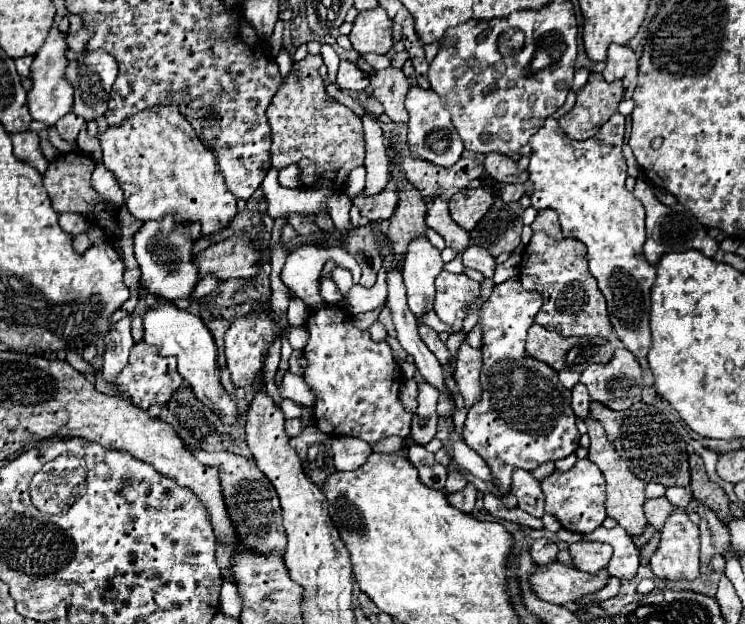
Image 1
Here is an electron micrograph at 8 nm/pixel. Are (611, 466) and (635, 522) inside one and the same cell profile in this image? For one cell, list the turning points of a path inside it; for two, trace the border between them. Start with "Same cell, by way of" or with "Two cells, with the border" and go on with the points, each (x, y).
Same cell, by way of (626, 498)

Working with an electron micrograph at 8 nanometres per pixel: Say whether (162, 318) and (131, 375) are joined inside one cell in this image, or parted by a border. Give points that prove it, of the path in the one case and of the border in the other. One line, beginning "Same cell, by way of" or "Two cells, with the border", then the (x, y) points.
Two cells, with the border (142, 342), (156, 345), (162, 356), (177, 358), (178, 372), (184, 379), (185, 384)

